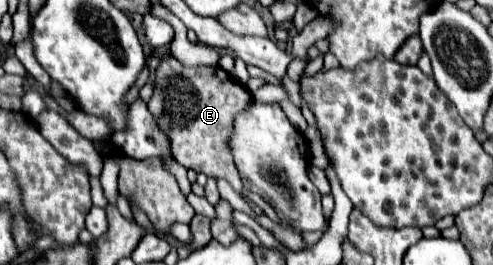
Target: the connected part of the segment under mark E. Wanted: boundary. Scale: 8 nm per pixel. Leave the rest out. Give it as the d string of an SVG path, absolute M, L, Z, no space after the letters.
M174 57L166 59L156 71L154 95L148 103L158 127L172 141L172 153L180 165L206 177L226 179L238 193L244 191L238 169L232 161L226 141L232 133L234 115L250 103L250 93L218 67L182 67Z

